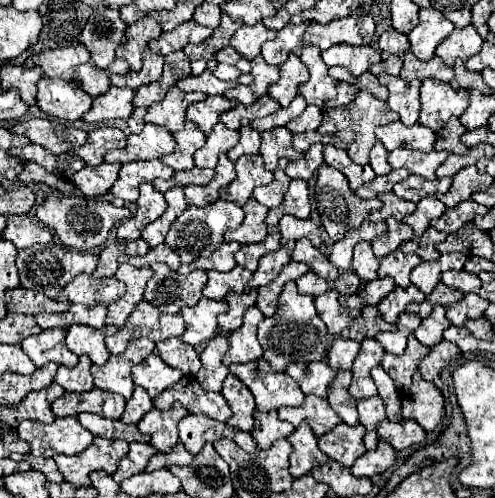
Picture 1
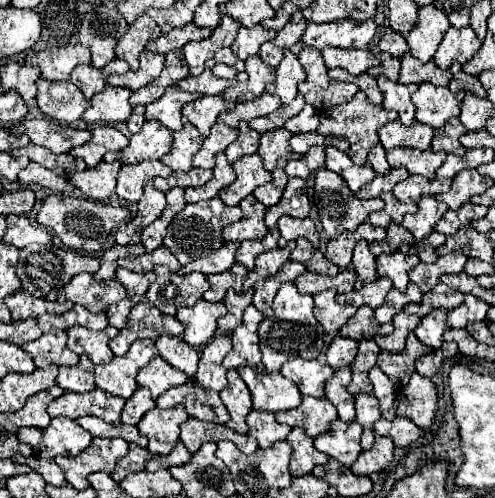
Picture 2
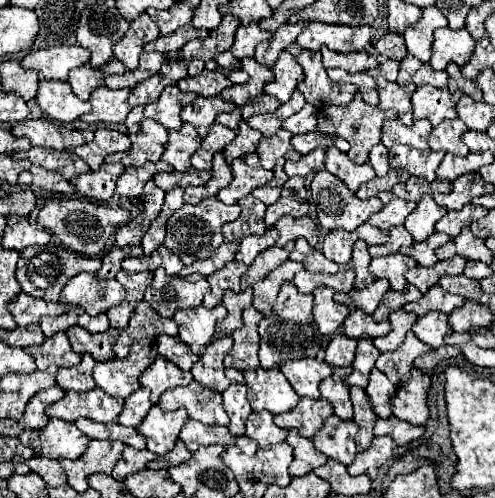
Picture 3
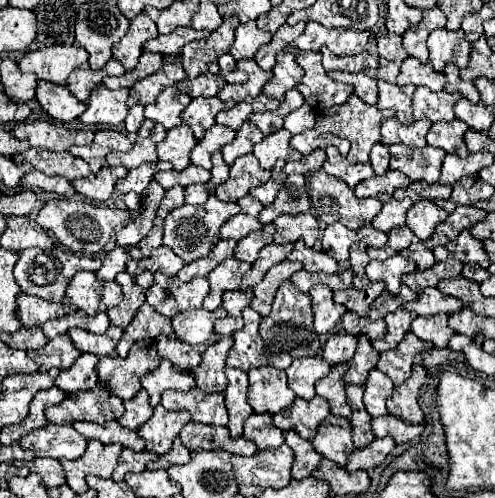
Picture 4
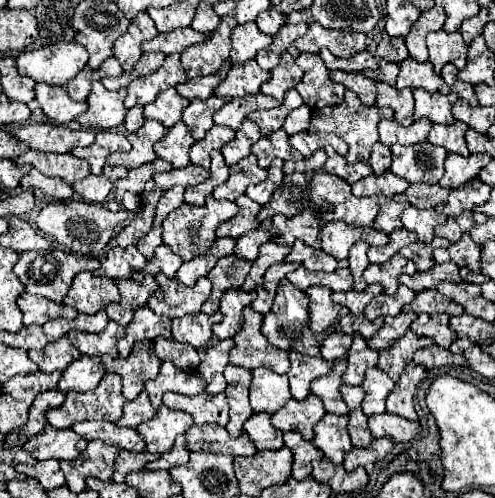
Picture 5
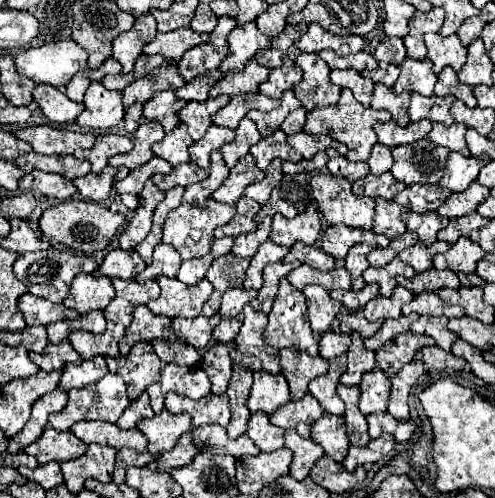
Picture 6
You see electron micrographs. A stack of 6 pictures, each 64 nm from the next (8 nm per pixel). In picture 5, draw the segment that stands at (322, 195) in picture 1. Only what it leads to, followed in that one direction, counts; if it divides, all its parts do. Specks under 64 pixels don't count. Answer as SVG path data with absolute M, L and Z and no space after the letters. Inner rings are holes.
M318 170L310 180L314 210L324 222L342 220L348 226L372 226L380 206L376 198L356 198L342 178Z

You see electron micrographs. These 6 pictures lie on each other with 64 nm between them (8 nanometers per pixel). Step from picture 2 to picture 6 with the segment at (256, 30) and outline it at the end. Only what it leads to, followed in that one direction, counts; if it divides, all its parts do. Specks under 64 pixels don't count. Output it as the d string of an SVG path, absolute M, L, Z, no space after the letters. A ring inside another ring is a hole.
M248 22L248 24L242 24L230 32L228 44L230 44L230 54L220 64L222 74L228 74L228 70L244 68L244 64L248 60L252 60L258 50L268 48L270 38L264 36L262 32L258 32L256 22Z

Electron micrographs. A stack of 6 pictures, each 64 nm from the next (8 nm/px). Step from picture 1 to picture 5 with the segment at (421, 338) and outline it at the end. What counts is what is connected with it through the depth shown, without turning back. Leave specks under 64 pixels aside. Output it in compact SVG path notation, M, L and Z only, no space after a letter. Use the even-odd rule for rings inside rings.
M420 314L412 326L412 332L416 332L418 336L426 336L432 338L440 348L450 348L452 340L456 338L456 332L452 332L448 328L448 316L446 314Z

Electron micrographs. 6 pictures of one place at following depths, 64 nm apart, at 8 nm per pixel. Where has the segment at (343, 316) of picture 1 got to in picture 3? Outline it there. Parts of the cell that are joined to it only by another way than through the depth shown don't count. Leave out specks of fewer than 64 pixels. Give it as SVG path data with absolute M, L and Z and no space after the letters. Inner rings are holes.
M320 288L314 294L314 320L322 334L334 334L350 314L350 308L334 302L332 288Z

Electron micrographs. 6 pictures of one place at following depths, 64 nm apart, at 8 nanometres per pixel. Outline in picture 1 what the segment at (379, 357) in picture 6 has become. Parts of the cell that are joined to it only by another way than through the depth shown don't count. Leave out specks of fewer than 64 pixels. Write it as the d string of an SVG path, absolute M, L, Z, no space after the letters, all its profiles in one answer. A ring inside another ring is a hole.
M412 334L408 338L408 348L404 352L404 356L394 356L394 354L384 354L382 358L382 368L392 376L392 380L396 382L396 388L400 392L406 392L412 384L412 374L418 370L420 360L428 354L430 350L426 346L422 346L416 336Z

